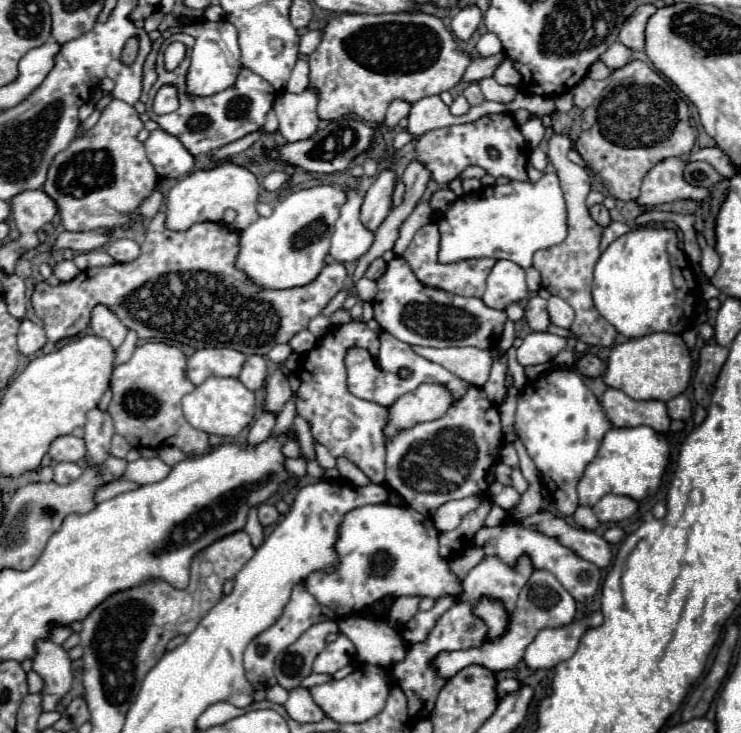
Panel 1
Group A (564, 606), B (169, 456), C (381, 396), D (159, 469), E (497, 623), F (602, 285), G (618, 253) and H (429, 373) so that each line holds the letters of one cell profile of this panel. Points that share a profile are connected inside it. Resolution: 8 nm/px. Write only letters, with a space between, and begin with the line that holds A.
A
B
C H
D
E
F G

